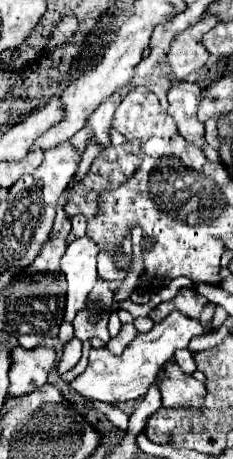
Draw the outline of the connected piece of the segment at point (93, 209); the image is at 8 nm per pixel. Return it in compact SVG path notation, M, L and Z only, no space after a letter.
M135 140L125 142L119 148L115 148L115 146L103 148L97 154L97 158L93 160L89 172L81 180L71 182L71 192L65 202L67 216L69 218L73 218L77 214L83 214L85 218L97 216L97 196L101 196L101 188L117 188L117 184L123 184L125 180L129 180L129 176L133 176L133 172L137 172L137 164L141 164L141 148L139 148L139 144L135 144Z

